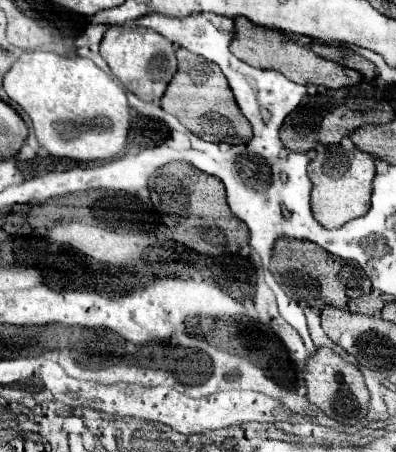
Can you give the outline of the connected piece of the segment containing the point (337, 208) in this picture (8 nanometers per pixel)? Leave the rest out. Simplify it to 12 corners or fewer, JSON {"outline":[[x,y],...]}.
{"outline":[[325,147],[309,163],[311,211],[337,229],[369,211],[375,159]]}

